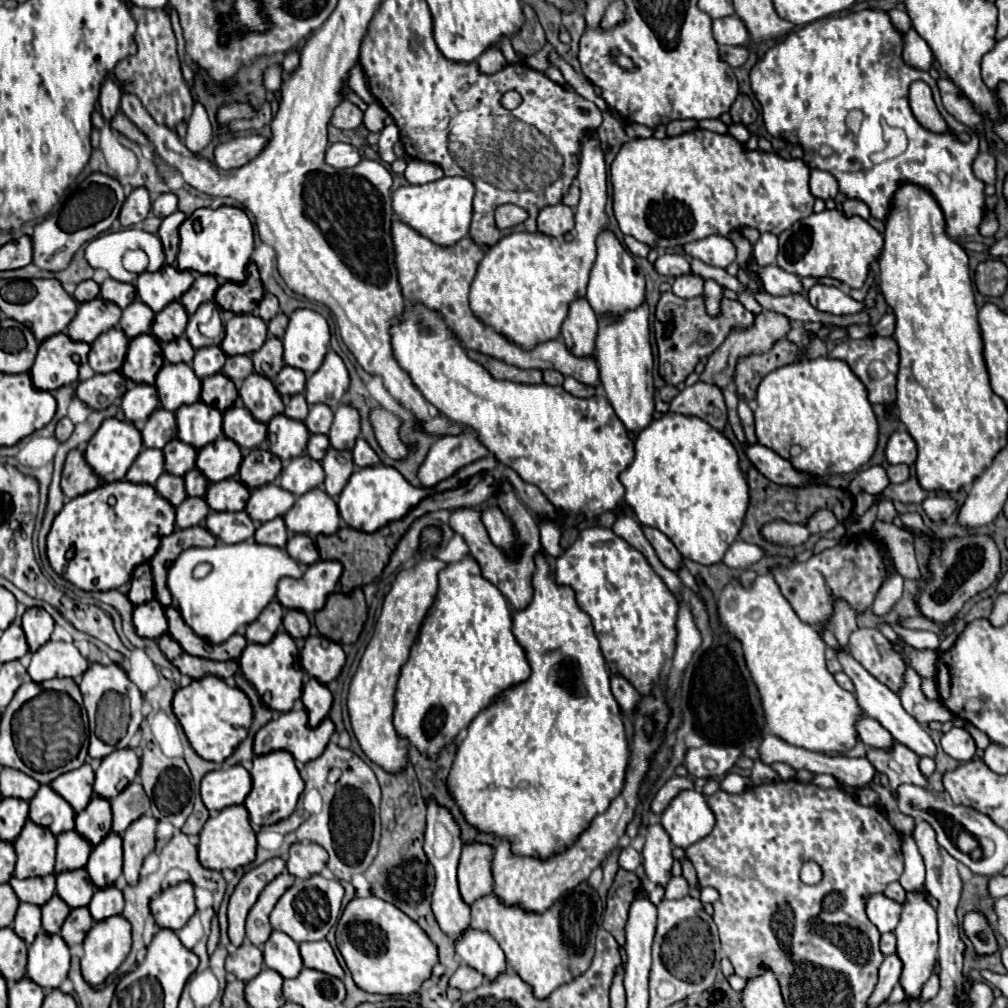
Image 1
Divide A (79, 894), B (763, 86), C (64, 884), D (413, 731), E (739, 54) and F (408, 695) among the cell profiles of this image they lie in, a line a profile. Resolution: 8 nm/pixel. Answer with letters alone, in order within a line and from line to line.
A C
B
D F
E

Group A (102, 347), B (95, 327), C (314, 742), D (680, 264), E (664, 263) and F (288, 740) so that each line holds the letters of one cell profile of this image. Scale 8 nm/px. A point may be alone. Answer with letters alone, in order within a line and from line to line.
A
B
C F
D E

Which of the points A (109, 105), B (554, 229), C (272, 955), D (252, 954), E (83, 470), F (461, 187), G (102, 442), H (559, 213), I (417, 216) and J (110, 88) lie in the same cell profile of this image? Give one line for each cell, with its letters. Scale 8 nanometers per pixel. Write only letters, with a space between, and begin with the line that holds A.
A J
B H
C
D
E
F I
G

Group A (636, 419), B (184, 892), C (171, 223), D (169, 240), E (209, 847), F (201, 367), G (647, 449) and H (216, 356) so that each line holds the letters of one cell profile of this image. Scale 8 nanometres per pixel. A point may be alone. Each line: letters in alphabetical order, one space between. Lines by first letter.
A
B
C D
E
F H
G

